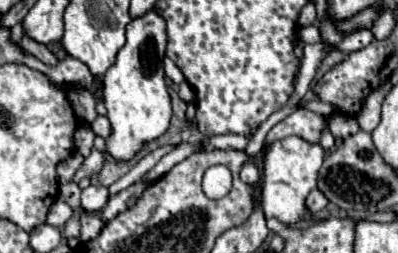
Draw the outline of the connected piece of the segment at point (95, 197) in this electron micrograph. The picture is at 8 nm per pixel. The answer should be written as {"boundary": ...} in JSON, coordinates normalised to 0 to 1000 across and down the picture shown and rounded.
{"boundary":[[[226,727],[216,751],[206,751],[206,822],[221,838],[246,838],[271,798],[271,743],[266,735],[236,735]]]}

